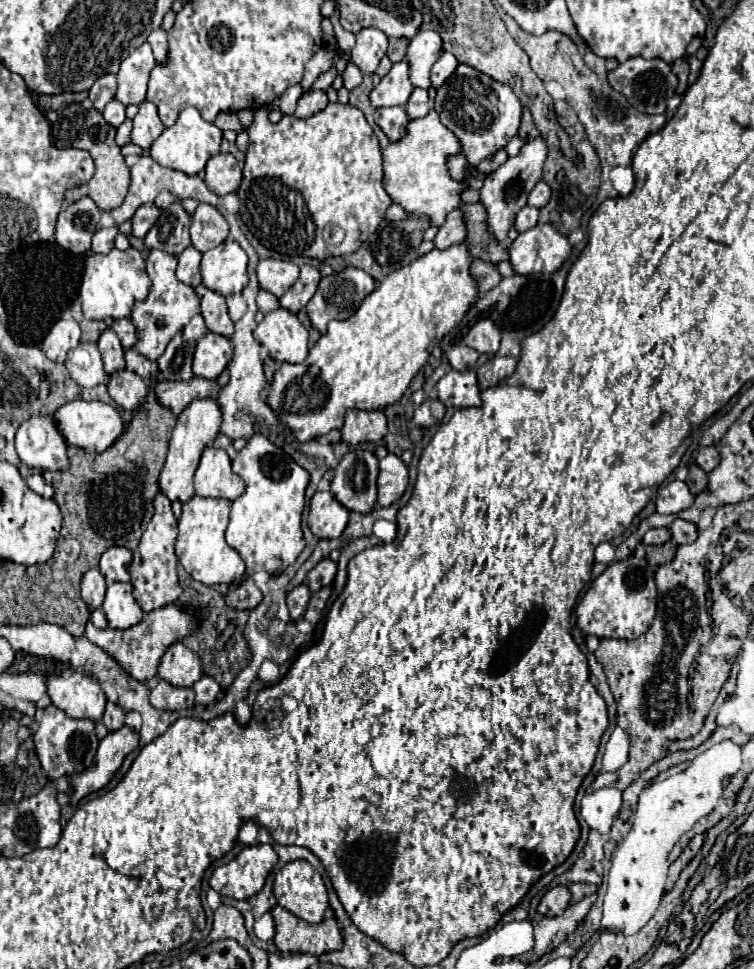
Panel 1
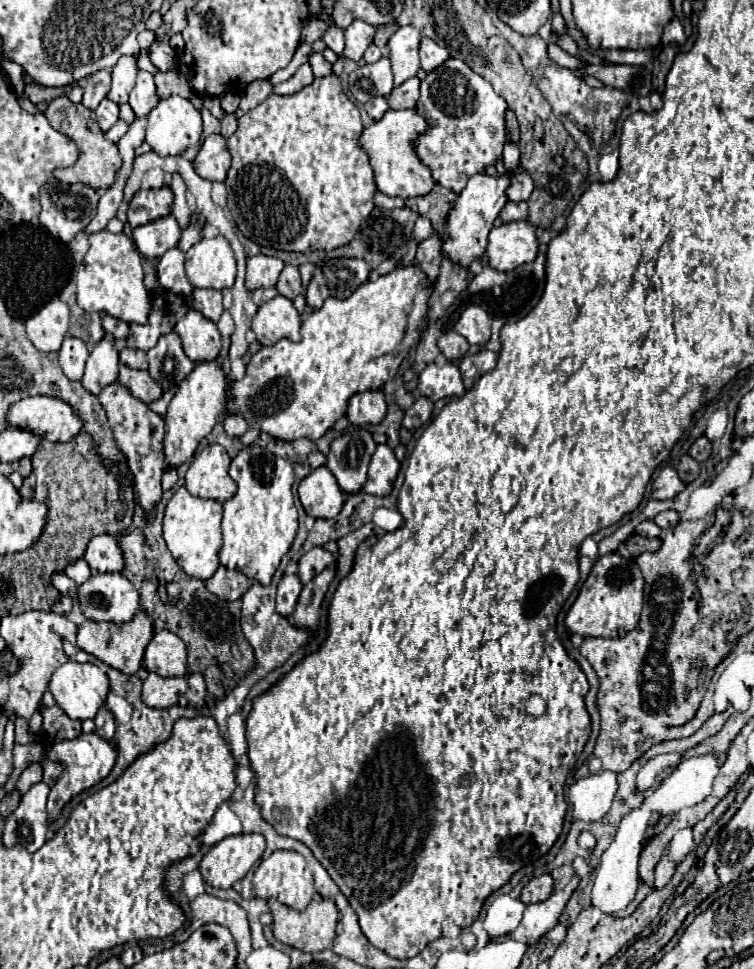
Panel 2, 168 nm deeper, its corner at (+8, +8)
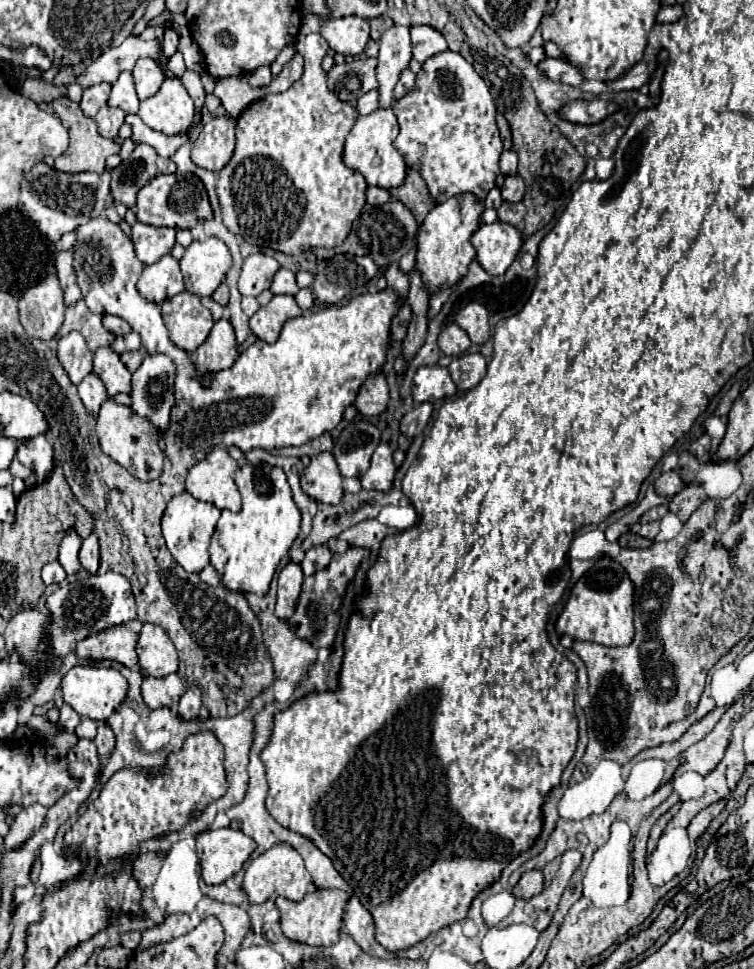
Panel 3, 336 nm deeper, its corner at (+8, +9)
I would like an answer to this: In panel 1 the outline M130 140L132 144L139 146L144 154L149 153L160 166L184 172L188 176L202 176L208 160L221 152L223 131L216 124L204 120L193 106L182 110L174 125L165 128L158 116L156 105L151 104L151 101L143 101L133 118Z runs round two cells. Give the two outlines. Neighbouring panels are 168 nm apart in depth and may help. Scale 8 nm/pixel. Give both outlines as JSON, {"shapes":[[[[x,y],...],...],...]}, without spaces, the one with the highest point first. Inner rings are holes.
{"shapes":[[[[143,101],[139,105],[136,117],[133,118],[131,143],[139,146],[144,154],[149,153],[152,144],[164,129],[156,105],[151,104],[151,101]]],[[[190,106],[180,112],[173,126],[165,128],[164,132],[160,133],[150,148],[149,156],[160,166],[184,172],[188,176],[202,176],[208,160],[221,152],[222,140],[223,131],[216,124],[204,120],[200,112]]]]}

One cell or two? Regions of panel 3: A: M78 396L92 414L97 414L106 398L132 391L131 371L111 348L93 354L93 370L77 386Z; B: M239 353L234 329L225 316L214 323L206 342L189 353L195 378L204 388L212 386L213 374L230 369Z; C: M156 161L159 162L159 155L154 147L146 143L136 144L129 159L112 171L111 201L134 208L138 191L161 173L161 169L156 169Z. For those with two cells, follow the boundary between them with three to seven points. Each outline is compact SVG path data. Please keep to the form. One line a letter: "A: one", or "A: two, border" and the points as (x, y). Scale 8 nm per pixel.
A: two, border (94, 370), (103, 382), (108, 395)
B: one
C: one

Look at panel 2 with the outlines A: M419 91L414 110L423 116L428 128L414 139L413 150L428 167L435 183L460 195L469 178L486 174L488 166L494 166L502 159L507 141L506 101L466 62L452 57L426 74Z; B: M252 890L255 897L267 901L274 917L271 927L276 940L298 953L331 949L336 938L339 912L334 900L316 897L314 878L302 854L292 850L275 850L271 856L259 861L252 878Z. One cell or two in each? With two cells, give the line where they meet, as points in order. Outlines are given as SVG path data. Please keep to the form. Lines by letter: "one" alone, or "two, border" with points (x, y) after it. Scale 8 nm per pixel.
A: one
B: two, border (316, 897), (302, 910), (293, 909), (275, 897), (269, 897), (266, 900)

